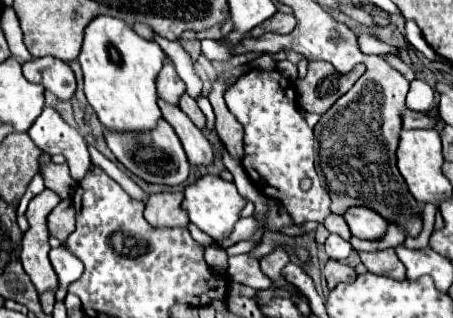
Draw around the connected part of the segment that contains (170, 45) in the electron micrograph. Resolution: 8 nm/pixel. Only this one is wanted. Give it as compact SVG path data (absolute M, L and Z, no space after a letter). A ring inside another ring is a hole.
M155 35L155 41L161 45L161 49L163 49L163 53L167 55L167 59L175 65L179 77L181 77L183 83L187 85L187 93L189 93L193 99L195 99L195 97L201 97L201 95L203 95L203 81L201 81L199 75L195 73L191 55L181 47L179 41L169 41L169 39L159 37L159 35Z

